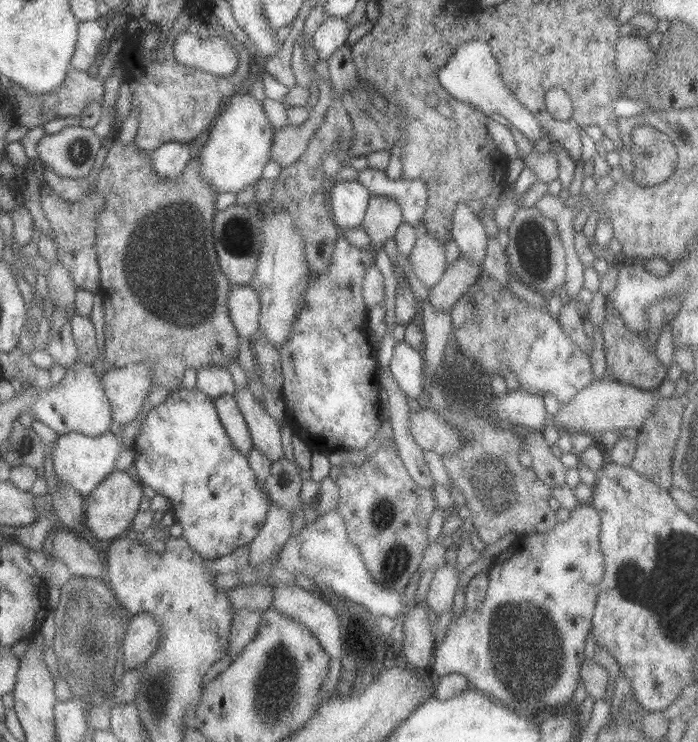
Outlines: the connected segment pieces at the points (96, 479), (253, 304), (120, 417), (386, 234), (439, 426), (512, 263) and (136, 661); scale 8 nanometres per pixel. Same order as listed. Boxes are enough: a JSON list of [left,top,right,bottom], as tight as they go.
[[50,431,122,498],[227,285,259,338],[101,361,152,427],[360,196,402,246],[409,410,459,456],[504,206,566,297],[116,613,159,670]]

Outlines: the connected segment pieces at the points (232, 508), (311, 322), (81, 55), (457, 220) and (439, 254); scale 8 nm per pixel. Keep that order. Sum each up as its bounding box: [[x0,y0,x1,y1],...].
[[132,388,268,559],[278,238,380,455],[69,20,104,73],[450,203,487,266],[409,225,445,289]]

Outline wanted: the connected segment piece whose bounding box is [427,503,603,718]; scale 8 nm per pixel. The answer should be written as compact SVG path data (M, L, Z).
M578 503L578 505L569 511L569 516L565 521L558 521L544 533L533 533L530 535L518 535L507 548L501 550L492 559L491 566L487 571L487 589L485 595L481 598L481 603L477 604L474 610L463 609L457 616L457 621L450 622L445 630L443 641L435 644L432 652L432 660L428 665L428 670L438 678L446 674L459 674L467 679L469 688L473 688L487 696L493 698L497 704L513 710L515 714L523 717L535 718L549 713L555 713L568 707L571 704L572 694L577 688L579 669L585 658L583 655L583 646L585 646L585 636L590 629L590 618L593 614L599 582L603 574L603 555L599 547L599 515L591 504Z

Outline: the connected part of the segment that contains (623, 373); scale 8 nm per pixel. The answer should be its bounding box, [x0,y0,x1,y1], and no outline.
[597,300,666,392]

